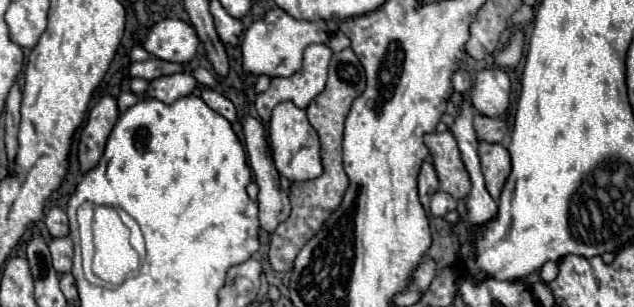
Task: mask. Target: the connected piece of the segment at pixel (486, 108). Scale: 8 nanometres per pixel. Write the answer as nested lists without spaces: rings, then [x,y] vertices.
[[[482,69],[474,79],[470,97],[482,115],[500,117],[510,105],[508,91],[510,79],[502,69]]]

